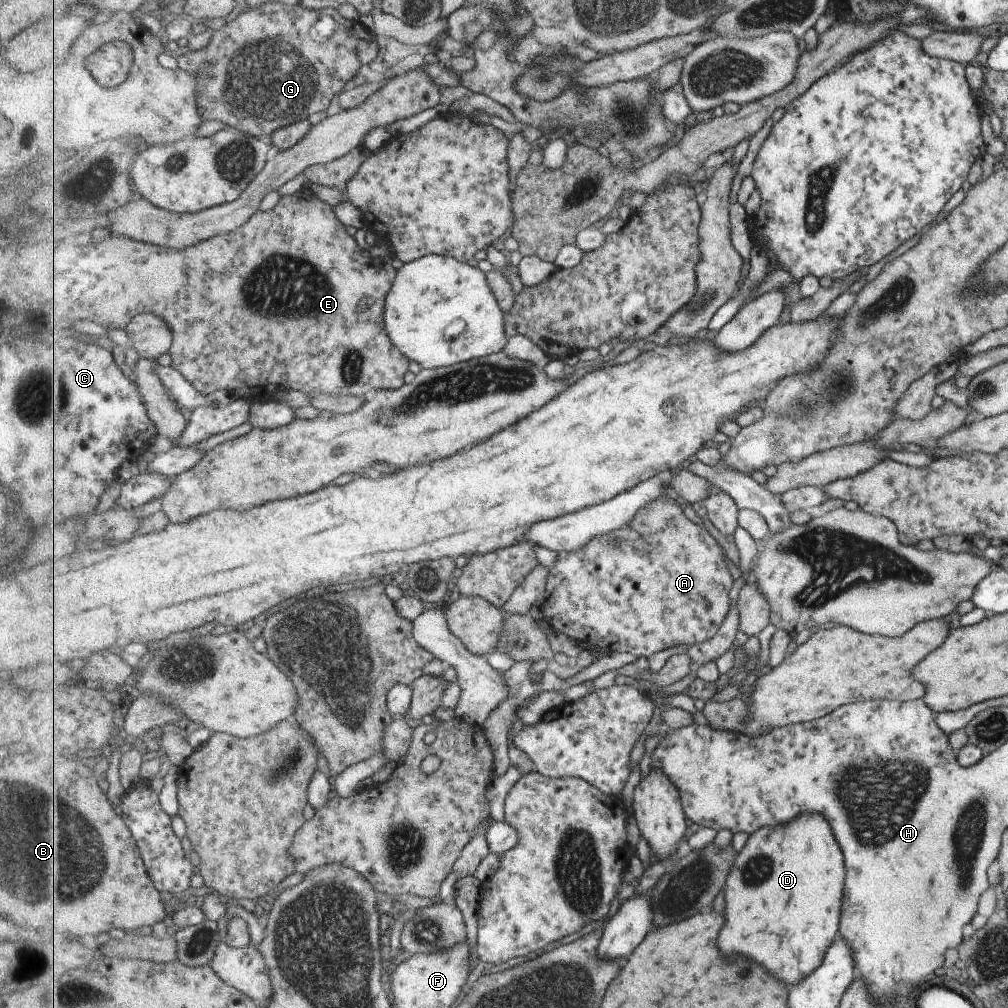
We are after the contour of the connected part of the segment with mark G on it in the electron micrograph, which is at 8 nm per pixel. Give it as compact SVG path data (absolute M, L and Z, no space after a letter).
M301 2L298 5L291 6L281 3L267 3L254 9L240 9L233 16L227 19L227 24L217 33L220 39L215 37L200 50L189 50L183 55L176 57L177 69L195 74L197 79L197 98L198 109L203 121L219 120L226 126L238 128L239 130L251 136L270 136L272 137L279 129L287 128L288 125L294 125L298 121L306 119L313 112L323 112L331 106L333 96L339 96L346 89L345 86L351 85L351 82L359 70L365 64L371 64L379 56L379 44L377 39L380 38L371 32L360 21L354 19L345 19L339 15L339 11L334 8L320 9L312 11L304 7Z

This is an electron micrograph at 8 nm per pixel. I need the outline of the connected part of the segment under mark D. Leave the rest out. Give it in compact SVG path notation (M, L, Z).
M805 812L789 824L761 828L749 836L745 848L737 856L735 870L729 876L725 898L727 928L723 928L723 936L719 936L719 946L727 954L747 954L761 964L767 964L775 976L795 986L821 964L825 950L835 940L841 912L843 876L841 850L821 814Z

